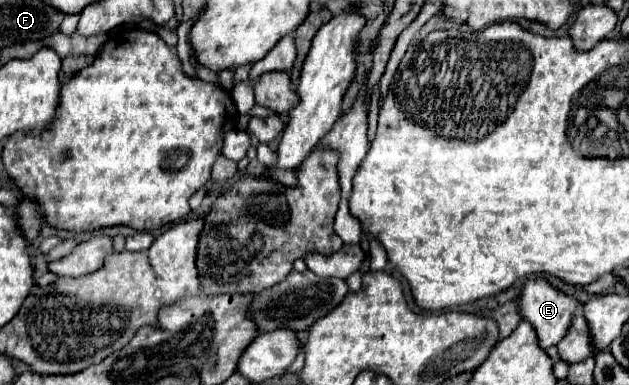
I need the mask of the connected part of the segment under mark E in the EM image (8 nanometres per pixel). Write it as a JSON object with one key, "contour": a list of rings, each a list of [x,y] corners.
{"contour":[[[536,278],[536,280],[524,282],[522,296],[520,296],[520,312],[536,328],[542,348],[552,348],[564,338],[564,332],[568,332],[568,324],[572,324],[572,316],[576,316],[576,312],[580,308],[582,308],[580,300],[560,292],[546,278]]]}

